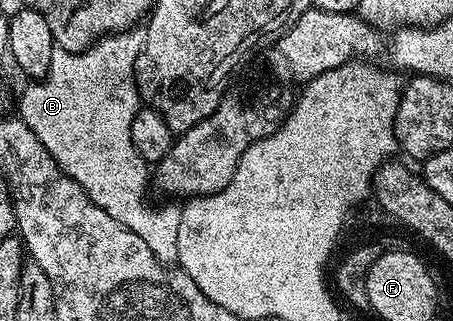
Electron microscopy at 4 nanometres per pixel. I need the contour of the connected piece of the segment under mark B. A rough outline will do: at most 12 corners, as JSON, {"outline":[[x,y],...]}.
{"outline":[[144,28],[57,51],[18,115],[164,264],[181,205],[148,201],[130,122]]}

